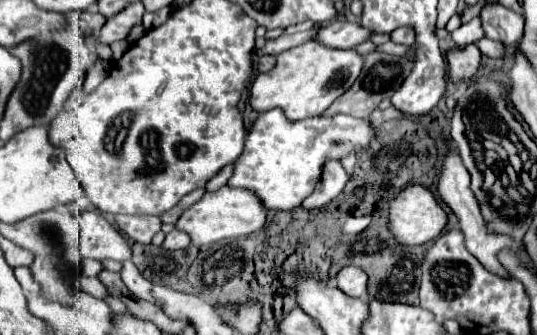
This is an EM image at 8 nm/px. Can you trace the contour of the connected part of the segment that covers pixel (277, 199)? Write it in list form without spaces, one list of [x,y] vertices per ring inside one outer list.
[[[280,109],[266,111],[256,117],[248,135],[244,153],[234,163],[234,173],[228,179],[230,187],[250,189],[264,207],[278,211],[292,211],[298,207],[318,183],[322,161],[326,157],[346,157],[352,149],[366,147],[374,139],[374,129],[366,119],[350,115],[310,117],[304,121],[286,121]]]

